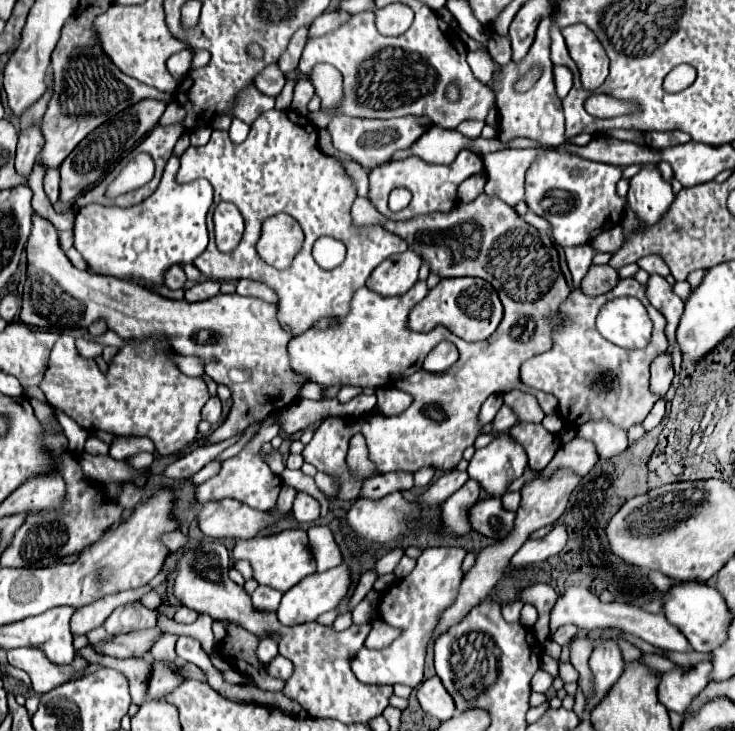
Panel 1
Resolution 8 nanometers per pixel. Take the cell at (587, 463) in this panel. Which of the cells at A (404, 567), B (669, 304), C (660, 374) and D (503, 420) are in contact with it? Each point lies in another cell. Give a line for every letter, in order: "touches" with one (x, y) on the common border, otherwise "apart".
A: apart
B: apart
C: apart
D: apart

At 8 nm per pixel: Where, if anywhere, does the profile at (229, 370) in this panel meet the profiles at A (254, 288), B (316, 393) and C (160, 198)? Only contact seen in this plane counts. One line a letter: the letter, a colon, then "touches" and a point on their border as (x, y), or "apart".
A: touches (256, 297)
B: touches (302, 388)
C: touches (122, 278)

